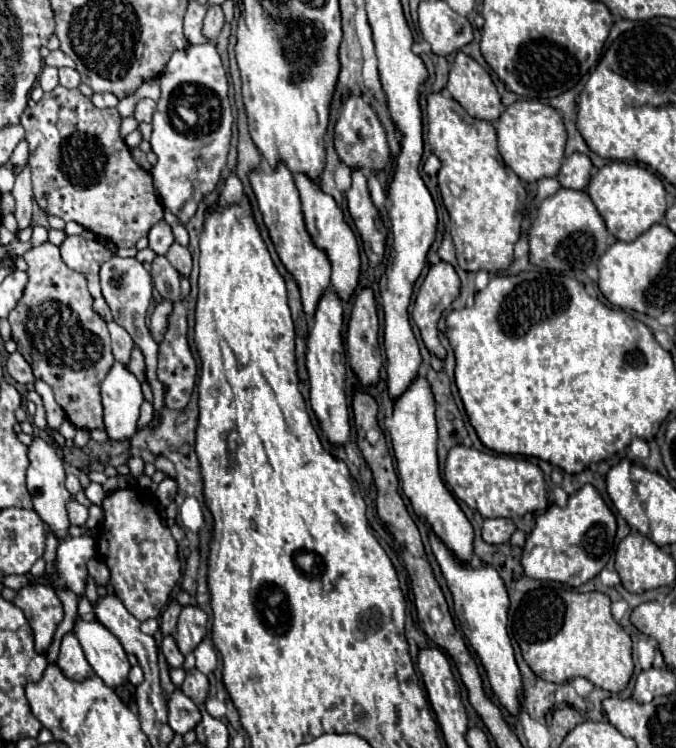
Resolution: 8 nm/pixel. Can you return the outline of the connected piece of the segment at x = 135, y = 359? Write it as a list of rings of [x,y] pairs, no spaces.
[[[135,346],[135,348],[132,350],[131,353],[131,359],[128,364],[128,367],[130,371],[139,379],[141,383],[141,388],[142,391],[148,391],[147,393],[143,394],[145,395],[145,400],[149,401],[152,403],[152,390],[147,382],[146,374],[145,374],[145,361],[144,361],[144,356],[142,351],[140,350],[139,347]]]

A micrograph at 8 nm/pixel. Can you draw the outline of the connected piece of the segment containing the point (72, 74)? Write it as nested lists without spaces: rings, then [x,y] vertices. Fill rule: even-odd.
[[[65,67],[65,69],[59,69],[59,83],[63,85],[63,87],[69,87],[69,89],[73,89],[73,87],[77,87],[79,85],[79,73],[75,71],[75,69],[69,69],[69,67]]]

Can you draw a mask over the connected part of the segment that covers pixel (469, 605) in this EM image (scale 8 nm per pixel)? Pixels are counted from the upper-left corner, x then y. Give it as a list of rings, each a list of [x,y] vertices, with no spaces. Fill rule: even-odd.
[[[429,533],[429,539],[431,539],[431,549],[437,557],[437,563],[441,567],[441,573],[447,581],[451,595],[453,595],[453,605],[455,605],[453,609],[455,609],[455,615],[459,619],[459,625],[461,625],[469,645],[479,655],[493,693],[499,697],[501,705],[511,715],[517,717],[521,707],[523,707],[523,681],[521,681],[521,673],[519,673],[517,663],[515,663],[511,639],[507,635],[509,597],[507,597],[507,589],[503,585],[503,579],[489,565],[483,565],[479,569],[469,569],[467,565],[459,563],[453,557],[453,553],[433,533]]]

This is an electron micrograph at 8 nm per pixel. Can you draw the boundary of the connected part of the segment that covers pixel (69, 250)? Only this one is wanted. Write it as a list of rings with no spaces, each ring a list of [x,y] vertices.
[[[67,237],[61,243],[61,257],[67,267],[71,267],[87,279],[89,293],[93,297],[99,297],[99,267],[103,261],[111,259],[107,247],[99,241],[89,241],[85,237]]]

